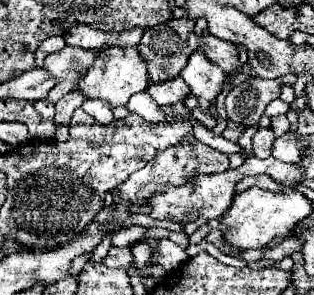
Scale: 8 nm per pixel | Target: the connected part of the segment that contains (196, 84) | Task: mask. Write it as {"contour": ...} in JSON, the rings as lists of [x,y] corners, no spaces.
{"contour":[[[195,49],[191,53],[191,57],[187,59],[187,65],[183,67],[181,77],[189,85],[191,93],[199,99],[201,109],[209,111],[213,99],[221,91],[221,83],[225,79],[225,73],[201,49]]]}

